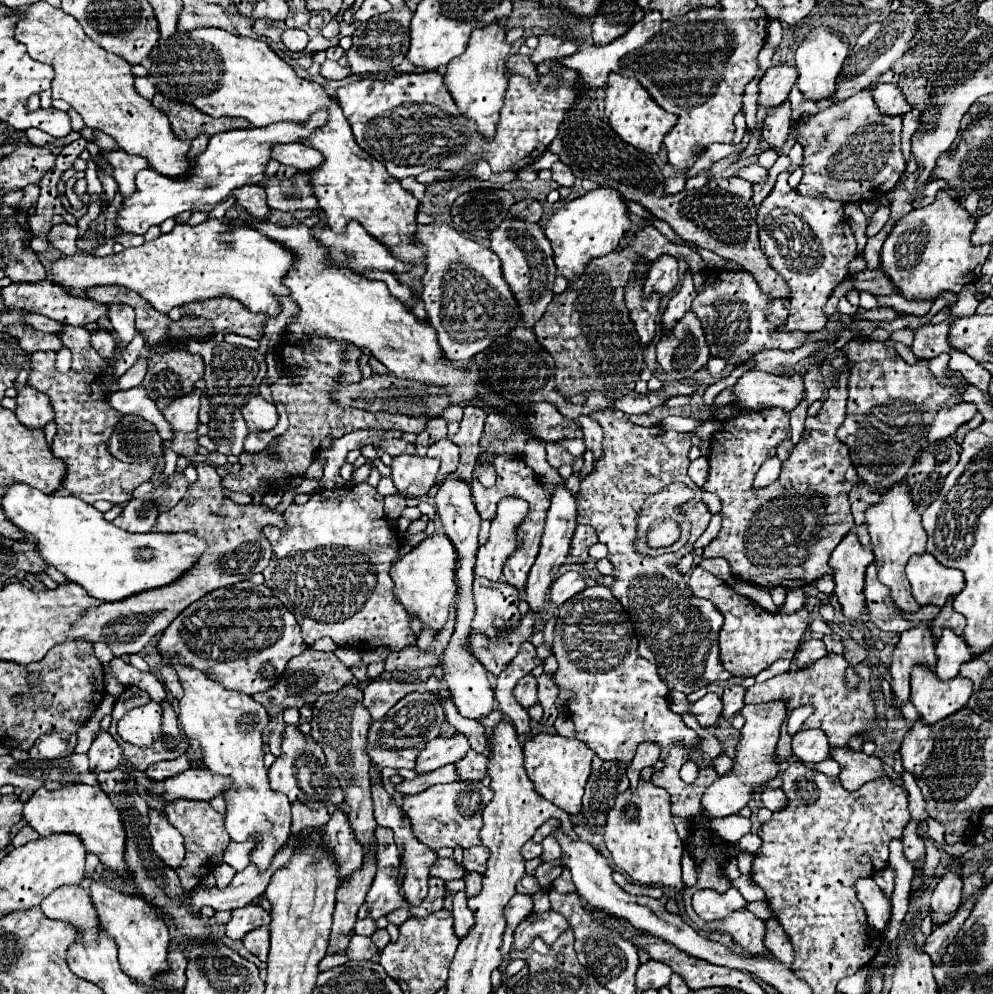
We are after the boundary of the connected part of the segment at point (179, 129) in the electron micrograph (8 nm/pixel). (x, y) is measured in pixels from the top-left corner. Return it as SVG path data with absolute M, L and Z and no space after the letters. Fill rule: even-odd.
M171 100L171 106L167 108L167 116L171 122L171 130L179 140L193 140L197 134L207 132L207 134L217 134L217 132L227 132L233 128L249 128L251 124L245 118L213 118L191 104L175 102Z

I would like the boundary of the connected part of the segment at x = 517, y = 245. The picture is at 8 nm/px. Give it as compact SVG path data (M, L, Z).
M507 216L503 224L491 230L489 242L491 242L491 250L501 258L503 276L519 302L525 324L533 326L543 316L547 304L553 298L553 282L557 274L555 274L553 248L549 238L543 234L543 228L539 224Z

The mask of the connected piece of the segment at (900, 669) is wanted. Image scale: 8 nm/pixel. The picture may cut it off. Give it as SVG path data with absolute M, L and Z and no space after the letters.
M925 624L913 626L905 632L901 632L899 642L893 650L893 662L889 666L891 672L891 688L897 696L897 708L909 700L909 674L915 664L927 664L929 668L935 668L937 656L935 656L935 638L931 634L931 628Z

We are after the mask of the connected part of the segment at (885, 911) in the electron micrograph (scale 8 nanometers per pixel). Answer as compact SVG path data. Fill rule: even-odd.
M863 876L863 878L857 878L855 890L857 890L859 902L865 906L869 926L873 926L875 930L885 928L885 924L891 916L891 904L883 896L881 888L873 882L871 876Z

